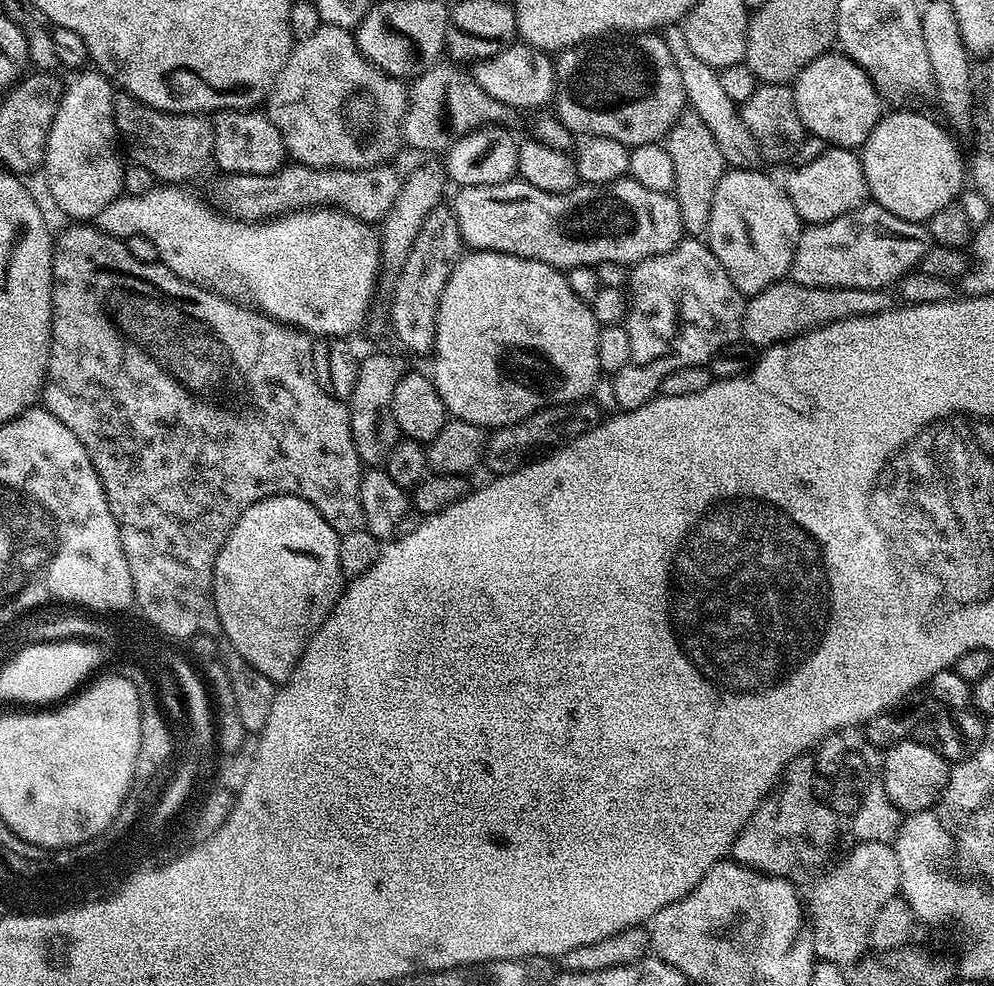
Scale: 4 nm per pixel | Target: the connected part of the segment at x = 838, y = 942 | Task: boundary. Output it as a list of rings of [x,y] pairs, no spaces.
[[[862,841],[853,845],[848,857],[837,868],[829,867],[815,881],[812,901],[806,904],[816,959],[825,964],[855,965],[869,951],[868,935],[878,910],[882,910],[882,906],[900,892],[895,847],[878,841]]]

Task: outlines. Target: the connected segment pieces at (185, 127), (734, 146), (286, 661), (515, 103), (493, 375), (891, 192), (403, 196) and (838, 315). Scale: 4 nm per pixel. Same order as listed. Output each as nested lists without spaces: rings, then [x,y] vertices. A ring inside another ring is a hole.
[[[120,94],[113,102],[113,116],[127,159],[138,166],[146,166],[153,181],[183,185],[191,176],[198,175],[207,164],[213,163],[216,135],[207,115],[163,112],[144,104],[135,96]]]
[[[679,23],[668,25],[663,29],[662,35],[666,46],[670,46],[670,58],[674,58],[674,66],[678,66],[678,74],[682,74],[682,90],[684,91],[685,101],[690,105],[691,111],[698,114],[698,118],[702,118],[702,122],[706,122],[706,126],[710,126],[710,134],[714,134],[714,142],[718,142],[718,150],[722,150],[725,165],[732,168],[750,168],[755,169],[756,163],[761,163],[762,157],[760,147],[756,145],[756,140],[750,134],[750,130],[744,124],[744,119],[740,117],[740,108],[734,102],[730,102],[730,97],[722,91],[722,86],[718,82],[720,77],[719,71],[710,66],[706,66],[706,62],[702,62],[702,58],[697,58],[690,50],[690,42],[686,42],[686,34],[683,27]]]
[[[271,496],[254,506],[250,506],[250,510],[246,510],[246,514],[242,514],[242,518],[238,518],[238,522],[232,528],[232,533],[228,535],[218,554],[214,566],[214,578],[212,579],[212,600],[216,603],[216,617],[220,620],[220,632],[232,643],[233,650],[245,660],[241,661],[247,667],[258,670],[258,674],[266,674],[266,678],[270,678],[272,683],[277,686],[290,678],[290,674],[298,666],[310,638],[320,629],[322,622],[338,602],[341,591],[345,587],[346,577],[342,574],[338,562],[340,537],[341,533],[334,531],[330,522],[326,522],[326,518],[322,518],[322,514],[318,514],[318,510],[314,506],[310,506],[310,502],[297,496]]]
[[[513,43],[512,47],[504,48],[491,60],[482,60],[475,65],[474,75],[478,86],[482,86],[482,90],[486,90],[486,94],[490,94],[490,98],[498,98],[498,102],[502,102],[506,106],[523,110],[523,108],[536,108],[532,110],[540,110],[545,107],[544,104],[553,99],[556,90],[556,70],[554,60],[547,52],[542,52],[538,48],[529,48],[523,43]]]
[[[472,250],[461,255],[442,290],[438,318],[436,319],[436,346],[434,355],[431,357],[433,360],[430,375],[449,417],[462,422],[470,422],[482,430],[495,430],[518,422],[522,418],[534,414],[539,408],[548,408],[552,404],[574,404],[577,400],[591,397],[592,392],[596,389],[596,383],[602,379],[602,373],[598,366],[598,334],[601,327],[594,318],[591,303],[578,298],[578,294],[574,294],[574,290],[570,290],[568,277],[561,269],[550,266],[541,260],[507,256],[505,252]]]
[[[892,110],[892,113],[881,115],[880,120],[874,126],[874,130],[866,138],[866,142],[859,149],[858,155],[860,165],[864,171],[864,177],[868,183],[869,197],[878,205],[886,210],[890,210],[890,214],[894,214],[903,220],[915,220],[917,222],[926,222],[934,214],[938,214],[938,210],[942,210],[942,206],[953,203],[961,195],[962,189],[966,184],[966,160],[960,157],[960,148],[952,141],[953,133],[949,131],[943,123],[935,124],[928,116],[923,116],[920,112],[900,112],[904,110]]]
[[[428,164],[425,168],[416,168],[409,176],[403,177],[400,193],[378,228],[380,238],[380,267],[385,273],[399,274],[402,266],[406,266],[406,258],[410,258],[410,250],[422,230],[424,220],[435,210],[441,207],[444,196],[446,176],[436,164]]]
[[[791,278],[779,280],[762,290],[756,296],[747,297],[742,314],[742,336],[757,350],[783,344],[808,332],[846,318],[873,316],[888,312],[894,307],[894,300],[887,291],[878,288],[815,288],[795,284]]]

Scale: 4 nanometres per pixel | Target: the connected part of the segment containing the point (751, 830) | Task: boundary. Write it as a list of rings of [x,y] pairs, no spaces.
[[[805,754],[791,760],[786,770],[782,770],[776,787],[768,793],[758,810],[754,810],[746,826],[742,826],[732,847],[731,859],[746,868],[763,872],[765,876],[781,876],[793,882],[819,877],[836,844],[838,817],[812,792],[817,774],[815,755]]]

